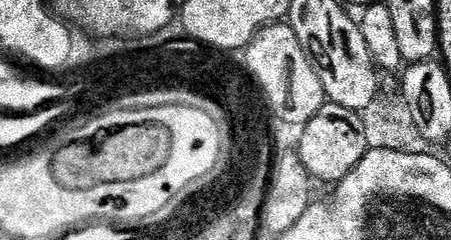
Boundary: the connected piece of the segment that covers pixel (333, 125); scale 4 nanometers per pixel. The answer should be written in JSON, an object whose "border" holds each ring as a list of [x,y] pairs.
{"border":[[[324,104],[318,111],[318,115],[314,115],[314,119],[310,119],[307,125],[299,130],[299,133],[299,155],[302,163],[305,164],[317,182],[340,182],[343,177],[350,175],[353,167],[369,151],[368,140],[366,139],[366,123],[363,116],[357,110],[347,109],[341,105]]]}

